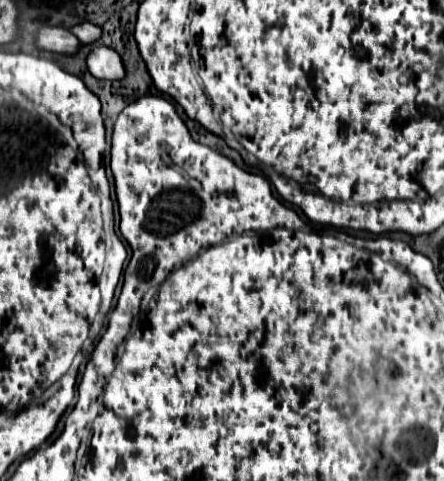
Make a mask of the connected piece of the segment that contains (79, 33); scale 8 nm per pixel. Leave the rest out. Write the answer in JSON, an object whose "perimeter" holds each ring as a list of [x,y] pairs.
{"perimeter":[[[83,22],[83,24],[77,24],[71,28],[71,32],[79,38],[81,44],[91,44],[91,42],[97,42],[101,38],[101,28],[91,24],[91,22]]]}

